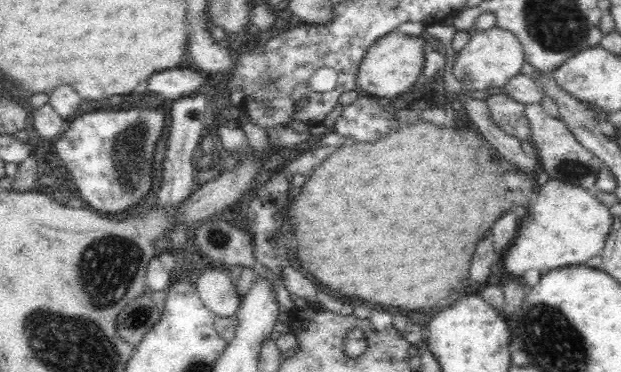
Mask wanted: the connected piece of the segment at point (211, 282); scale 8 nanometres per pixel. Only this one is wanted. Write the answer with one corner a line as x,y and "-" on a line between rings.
204,265
201,274
194,281
203,304
217,317
236,314
241,299
229,270

